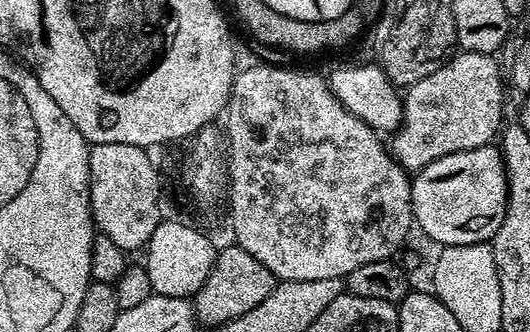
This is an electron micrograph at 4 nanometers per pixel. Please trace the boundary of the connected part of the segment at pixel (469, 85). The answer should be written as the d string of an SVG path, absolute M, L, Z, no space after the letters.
M460 51L432 75L407 87L402 97L404 115L390 141L390 152L401 167L419 171L434 159L442 159L442 155L493 144L505 120L506 77L500 74L496 60L486 53Z

